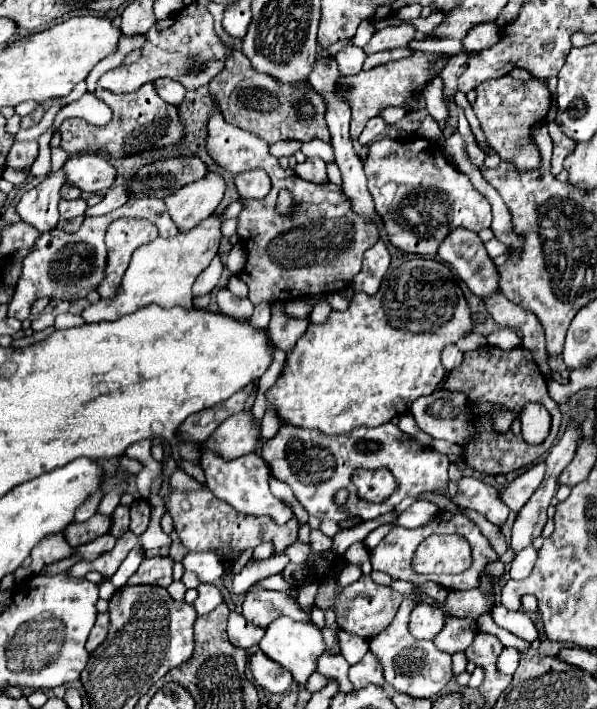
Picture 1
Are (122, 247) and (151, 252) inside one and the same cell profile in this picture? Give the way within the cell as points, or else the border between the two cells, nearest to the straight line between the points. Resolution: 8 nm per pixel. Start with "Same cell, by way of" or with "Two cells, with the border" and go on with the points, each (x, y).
Two cells, with the border (101, 300), (109, 303), (116, 299), (118, 293), (121, 292), (122, 279), (126, 269), (129, 267), (134, 251), (140, 245), (153, 241), (155, 236)

